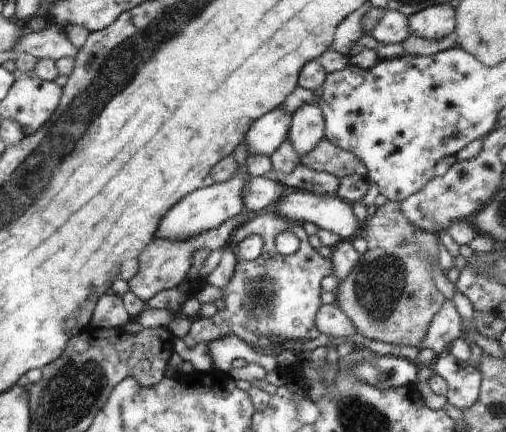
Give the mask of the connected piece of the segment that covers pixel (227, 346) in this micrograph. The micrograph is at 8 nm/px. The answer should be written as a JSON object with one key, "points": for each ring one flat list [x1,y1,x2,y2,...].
{"points":[[231,334,207,345,213,366,222,371,230,370,231,362,239,358,246,363,261,366,266,372,278,366,276,352,257,350]]}

